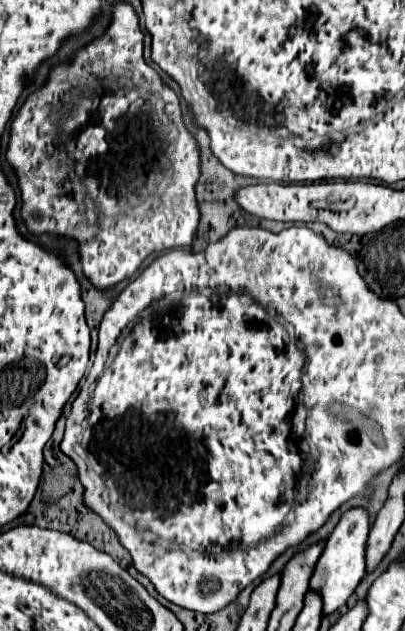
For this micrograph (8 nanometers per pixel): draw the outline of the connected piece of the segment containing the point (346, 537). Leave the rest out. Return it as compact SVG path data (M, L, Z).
M353 507L341 515L341 521L333 529L333 533L327 537L325 551L323 551L323 555L315 567L313 579L311 579L311 589L321 591L325 615L329 615L329 613L337 611L341 605L345 605L345 601L355 591L359 581L367 575L367 569L365 569L367 563L365 561L367 561L369 531L371 531L369 511L365 507Z

